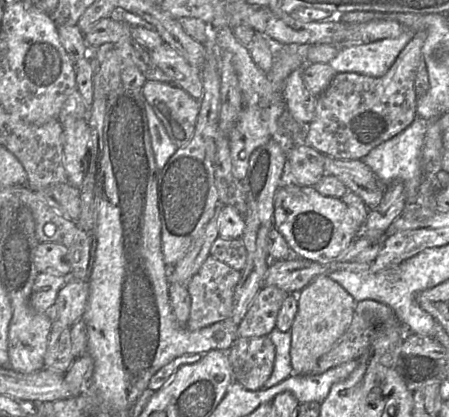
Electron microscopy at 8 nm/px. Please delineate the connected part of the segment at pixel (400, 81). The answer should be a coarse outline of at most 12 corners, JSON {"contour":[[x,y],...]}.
{"contour":[[415,32],[381,77],[335,74],[302,140],[362,160],[416,117]]}

